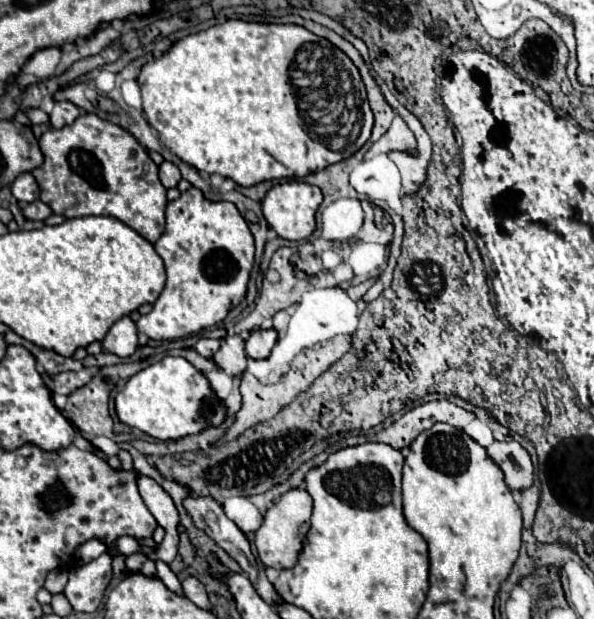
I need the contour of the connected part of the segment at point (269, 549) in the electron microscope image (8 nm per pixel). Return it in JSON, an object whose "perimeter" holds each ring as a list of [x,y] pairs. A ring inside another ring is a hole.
{"perimeter":[[[301,488],[289,490],[279,498],[279,502],[275,502],[267,510],[261,528],[255,532],[255,546],[265,566],[283,570],[283,568],[293,568],[297,564],[299,552],[305,544],[305,536],[311,528],[311,510],[313,510],[313,498],[309,496],[307,490]]]}

